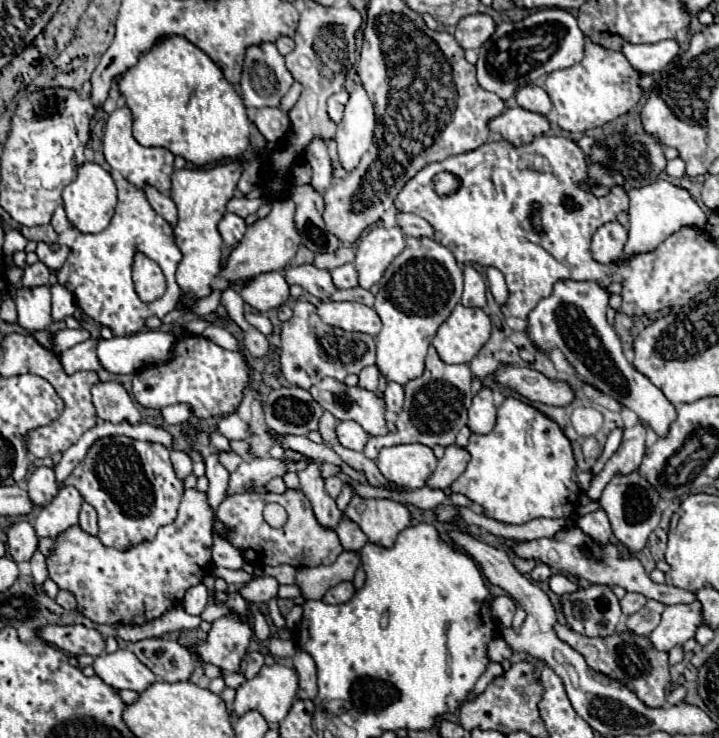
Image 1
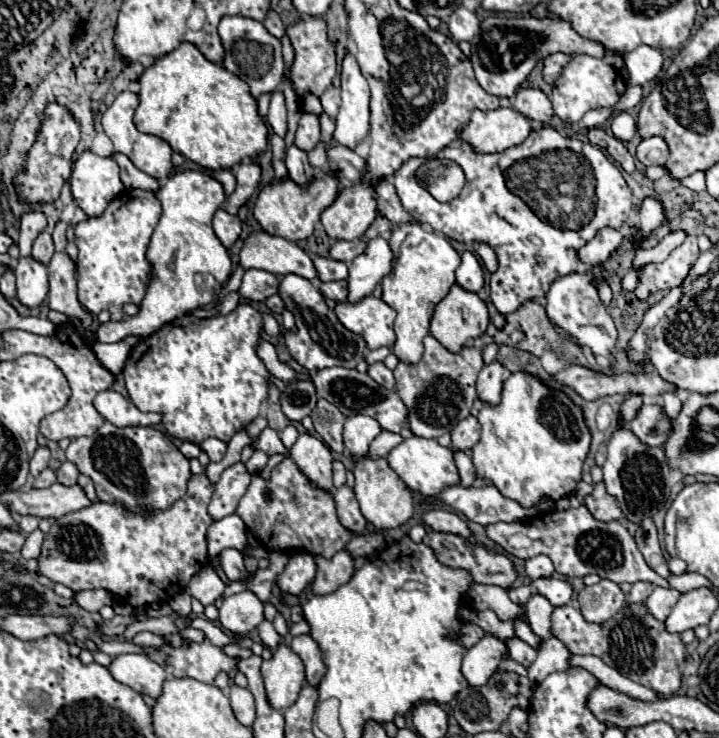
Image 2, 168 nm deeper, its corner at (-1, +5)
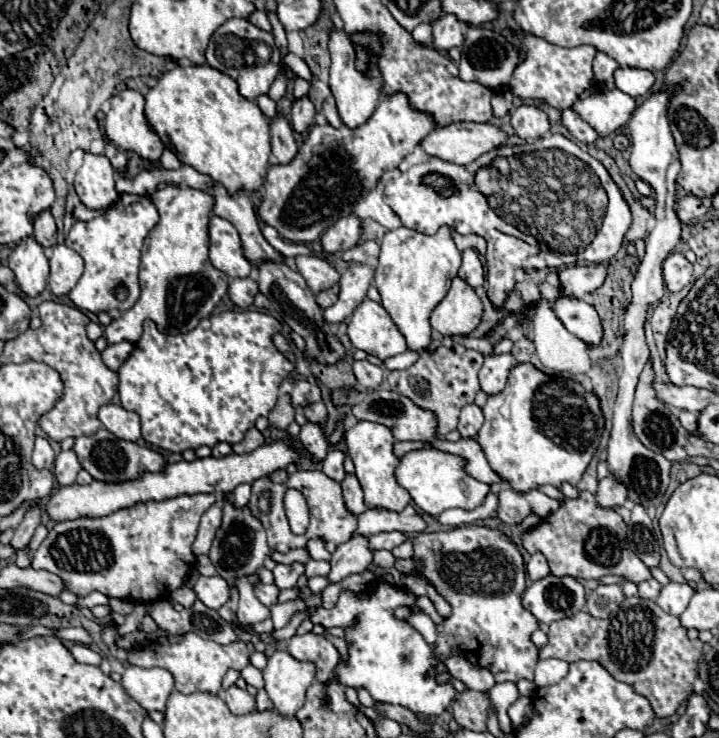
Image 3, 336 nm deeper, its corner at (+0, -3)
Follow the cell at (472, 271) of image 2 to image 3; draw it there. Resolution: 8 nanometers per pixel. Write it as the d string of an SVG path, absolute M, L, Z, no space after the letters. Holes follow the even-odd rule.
M471 248L463 250L463 264L459 268L459 278L465 280L471 288L479 288L479 286L485 284L483 264L481 264L477 252L471 250Z

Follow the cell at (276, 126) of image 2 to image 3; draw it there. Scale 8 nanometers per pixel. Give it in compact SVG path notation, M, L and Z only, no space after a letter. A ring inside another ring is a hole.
M261 96L257 98L257 104L261 108L261 112L267 116L267 118L273 118L277 114L277 104L269 98L269 96Z

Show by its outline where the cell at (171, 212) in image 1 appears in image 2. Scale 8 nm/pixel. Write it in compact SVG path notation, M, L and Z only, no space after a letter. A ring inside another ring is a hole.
M112 154L112 156L114 156L114 160L120 166L120 180L122 180L124 186L140 188L140 190L150 190L150 192L156 192L160 188L160 182L156 178L152 178L146 172L138 170L124 154Z

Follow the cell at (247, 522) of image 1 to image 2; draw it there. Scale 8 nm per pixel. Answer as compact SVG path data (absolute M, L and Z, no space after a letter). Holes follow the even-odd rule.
M284 458L276 468L272 468L272 476L268 482L258 474L252 476L252 482L246 494L242 496L236 514L244 520L244 524L250 530L254 530L262 546L266 546L268 550L278 550L278 552L302 552L304 550L310 554L322 554L324 558L332 558L354 536L350 530L346 530L340 524L336 516L332 492L326 492L314 486L298 470L298 466L294 466L290 458ZM266 490L272 492L270 502L266 502L264 498Z

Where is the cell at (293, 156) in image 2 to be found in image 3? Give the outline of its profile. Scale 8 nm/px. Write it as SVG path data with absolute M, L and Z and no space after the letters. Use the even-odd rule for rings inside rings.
M275 116L271 120L271 148L279 164L289 164L299 152L297 140L293 136L293 128L281 116Z

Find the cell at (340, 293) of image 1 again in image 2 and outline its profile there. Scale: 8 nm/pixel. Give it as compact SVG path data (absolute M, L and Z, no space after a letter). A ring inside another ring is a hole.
M338 280L338 282L324 282L320 284L320 292L324 294L324 298L332 300L332 302L344 302L346 300L346 280Z

